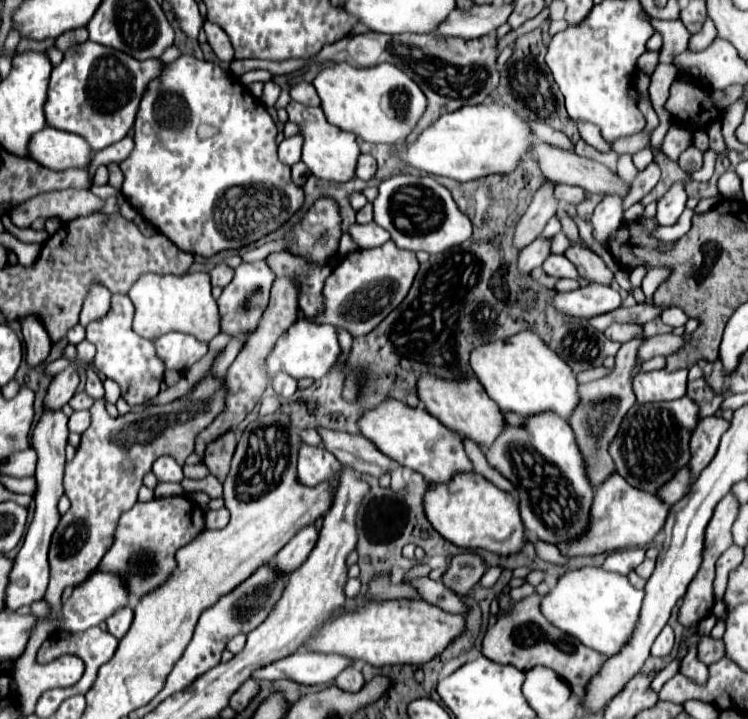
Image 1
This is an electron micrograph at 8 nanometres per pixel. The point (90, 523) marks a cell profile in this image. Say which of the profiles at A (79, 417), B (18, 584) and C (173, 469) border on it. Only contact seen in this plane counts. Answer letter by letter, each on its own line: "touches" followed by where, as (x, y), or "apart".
A: touches (89, 423)
B: touches (47, 556)
C: touches (157, 459)

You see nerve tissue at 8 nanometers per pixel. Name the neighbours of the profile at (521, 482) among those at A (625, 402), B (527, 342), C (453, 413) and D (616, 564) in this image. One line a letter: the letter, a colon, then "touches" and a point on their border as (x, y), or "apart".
A: touches (581, 454)
B: touches (549, 410)
C: touches (495, 439)
D: apart

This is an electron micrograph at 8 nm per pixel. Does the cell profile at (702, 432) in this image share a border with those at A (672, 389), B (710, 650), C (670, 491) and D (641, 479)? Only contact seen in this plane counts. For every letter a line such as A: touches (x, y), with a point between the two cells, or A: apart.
A: apart
B: apart
C: touches (690, 473)
D: touches (690, 442)

